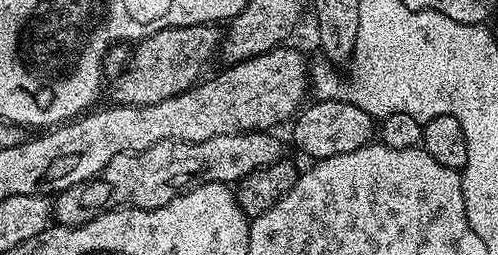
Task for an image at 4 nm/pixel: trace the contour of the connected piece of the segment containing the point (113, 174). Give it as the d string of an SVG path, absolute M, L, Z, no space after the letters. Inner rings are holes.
M268 131L231 133L205 141L163 141L141 153L123 153L110 159L97 177L74 183L55 194L53 218L61 225L75 227L90 223L90 219L111 209L131 205L137 209L157 209L196 185L239 182L255 169L265 169L285 156L283 143L272 136L276 135Z

